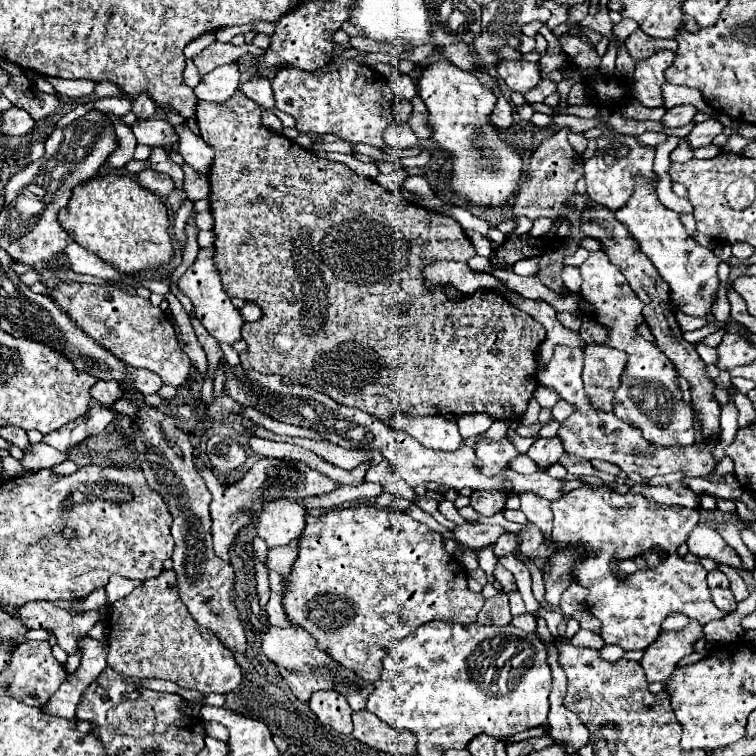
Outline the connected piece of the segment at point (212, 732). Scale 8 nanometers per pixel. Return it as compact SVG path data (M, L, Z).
M206 722L204 726L206 726L206 734L208 736L214 736L214 738L218 738L222 742L228 740L228 730L222 724L218 724L218 722Z

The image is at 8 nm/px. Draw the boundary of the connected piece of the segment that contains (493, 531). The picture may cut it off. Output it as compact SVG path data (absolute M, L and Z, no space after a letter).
M464 524L452 530L454 540L460 542L464 548L484 548L498 540L504 534L502 526L484 526L484 524Z

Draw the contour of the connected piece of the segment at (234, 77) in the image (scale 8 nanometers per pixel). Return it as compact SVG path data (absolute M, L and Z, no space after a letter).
M232 62L204 74L200 84L194 88L194 94L198 100L204 102L224 102L238 90L238 86L240 86L240 72L238 66Z

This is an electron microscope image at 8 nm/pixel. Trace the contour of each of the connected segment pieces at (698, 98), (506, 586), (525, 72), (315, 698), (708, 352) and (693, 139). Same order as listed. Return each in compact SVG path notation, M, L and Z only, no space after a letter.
M666 82L666 84L662 86L662 94L664 94L664 108L672 108L672 106L680 106L680 104L689 104L704 113L713 113L713 108L706 100L704 101L702 93L696 92L696 88L676 86L676 84L668 84L668 82Z
M498 564L496 570L494 570L494 578L500 582L504 594L512 594L512 592L516 592L516 580L514 580L512 572L508 572L508 570L502 568L500 564Z
M502 60L496 66L498 76L504 80L504 84L520 94L526 94L532 90L540 80L540 66L538 62L526 62L526 60Z
M320 690L312 694L308 704L322 724L332 726L342 734L352 732L352 708L342 694L332 690Z
M696 342L696 352L700 354L700 358L706 362L706 364L714 364L716 362L716 350L706 346L704 342Z
M714 118L706 120L706 122L700 122L692 128L692 132L688 134L688 144L690 148L700 148L700 146L708 146L714 136L718 136L722 132L722 124Z

